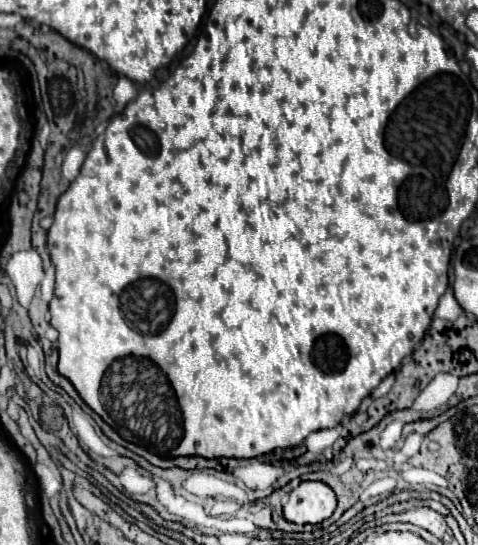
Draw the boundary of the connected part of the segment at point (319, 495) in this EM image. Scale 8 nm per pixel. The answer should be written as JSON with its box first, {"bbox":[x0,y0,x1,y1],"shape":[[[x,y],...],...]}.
{"bbox":[283,482,337,526],"shape":[[[301,482],[283,504],[283,516],[287,522],[305,526],[321,524],[335,512],[337,500],[333,490],[323,482]]]}

